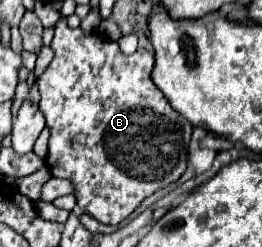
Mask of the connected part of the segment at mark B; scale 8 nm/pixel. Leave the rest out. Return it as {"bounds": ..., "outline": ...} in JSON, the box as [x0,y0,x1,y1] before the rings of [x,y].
{"bounds":[37,19,193,225],"outline":[[[63,19],[55,25],[51,49],[55,55],[37,79],[41,93],[39,109],[51,127],[45,163],[53,177],[69,179],[73,183],[73,195],[85,213],[93,215],[101,223],[119,225],[145,197],[175,183],[185,173],[187,147],[193,127],[155,87],[151,79],[153,55],[145,49],[139,47],[133,55],[123,55],[115,41],[103,37],[101,33],[87,35],[81,29],[69,29]]]}

